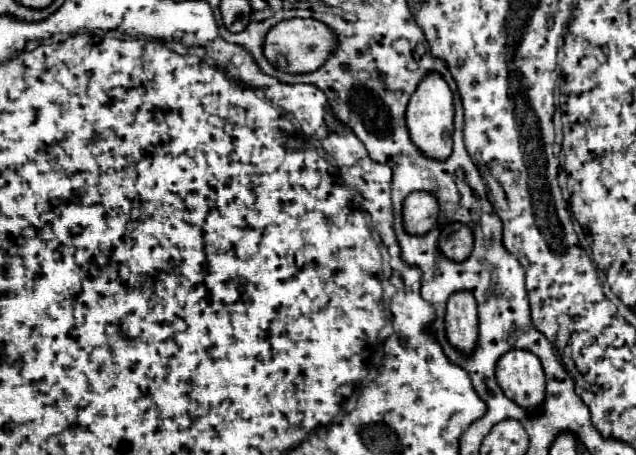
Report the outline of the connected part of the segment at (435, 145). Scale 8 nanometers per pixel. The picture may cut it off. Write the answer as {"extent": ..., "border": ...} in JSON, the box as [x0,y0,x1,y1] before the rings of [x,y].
{"extent":[407,72,453,160],"border":[[[427,72],[419,82],[415,94],[407,106],[407,128],[411,140],[429,158],[445,160],[451,154],[451,132],[453,132],[453,92],[439,72]]]}

